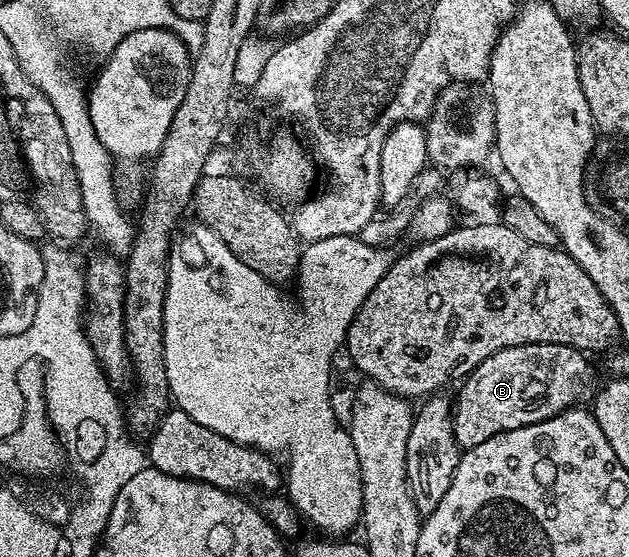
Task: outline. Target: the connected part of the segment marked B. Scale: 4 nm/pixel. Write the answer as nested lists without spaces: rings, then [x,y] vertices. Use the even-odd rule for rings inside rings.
[[[559,343],[510,346],[489,356],[464,382],[453,404],[453,428],[458,446],[471,449],[503,431],[513,431],[551,419],[576,407],[595,392],[595,374],[584,351]]]

